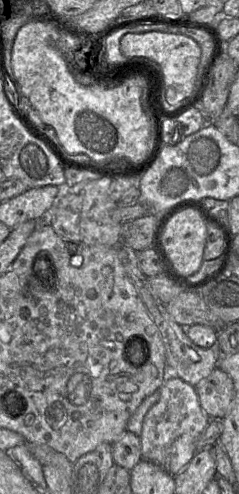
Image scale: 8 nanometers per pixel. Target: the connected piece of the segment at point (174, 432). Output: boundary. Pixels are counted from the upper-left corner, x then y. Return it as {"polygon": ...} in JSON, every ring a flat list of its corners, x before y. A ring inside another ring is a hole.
{"polygon":[[169,375,159,389,160,399,144,417,140,434,142,459,172,475,182,471,196,454,196,441,210,418,202,410,196,388,181,378]]}

